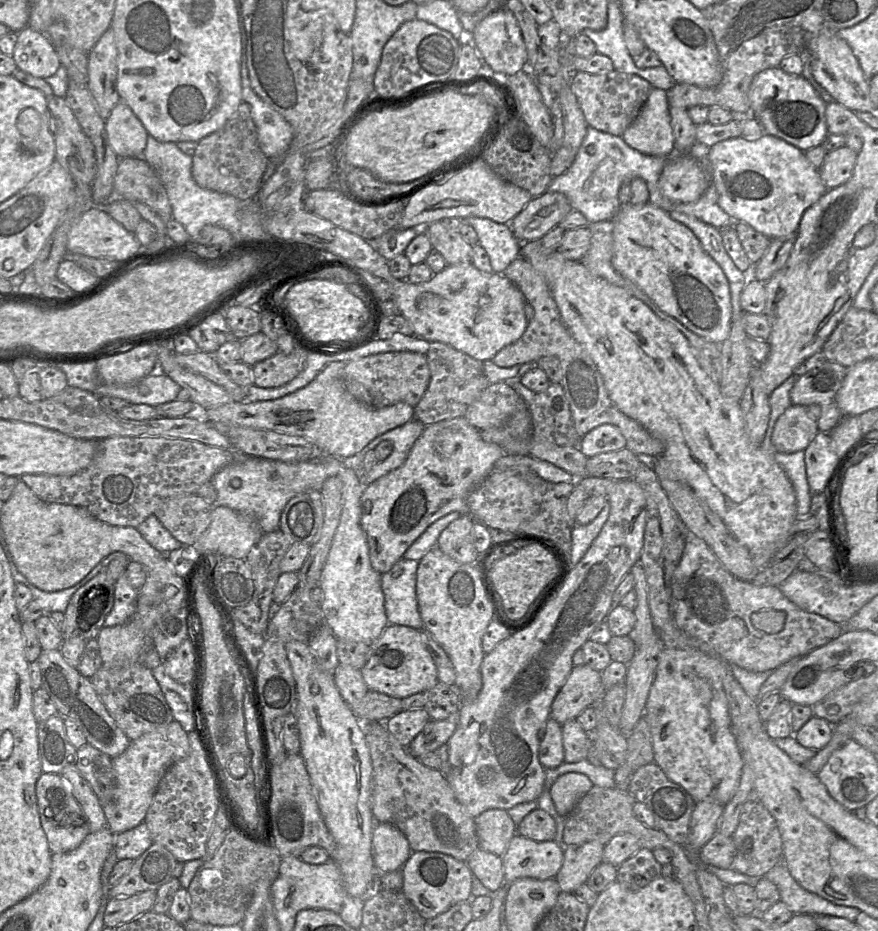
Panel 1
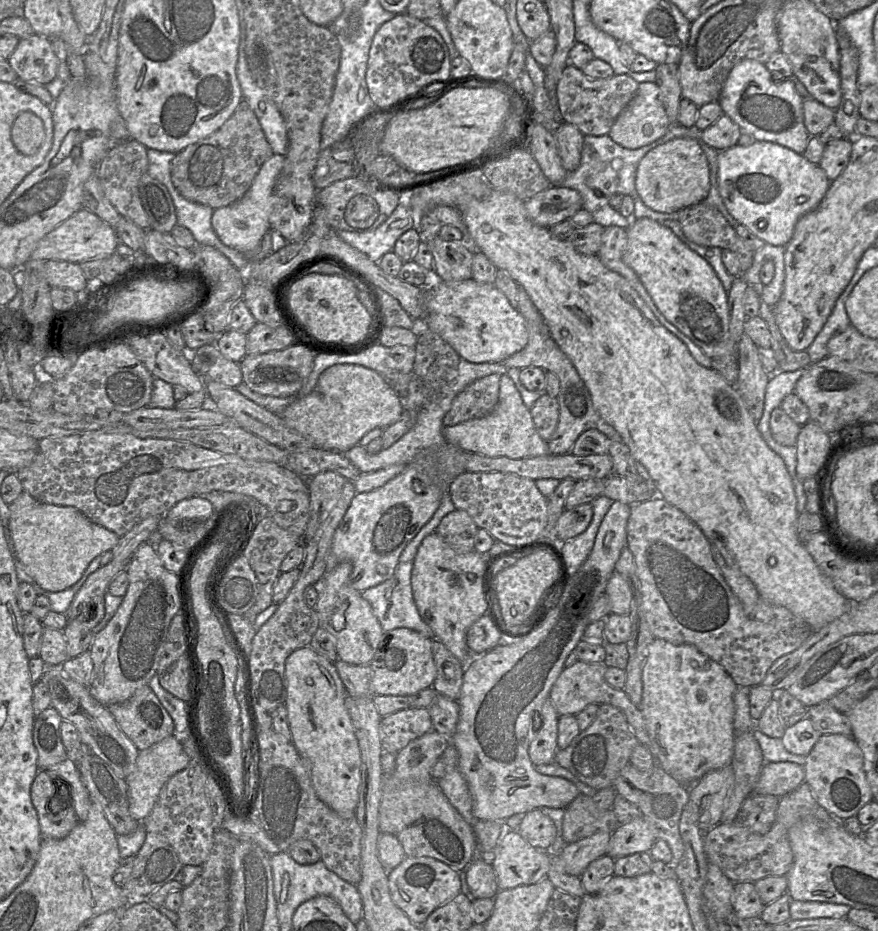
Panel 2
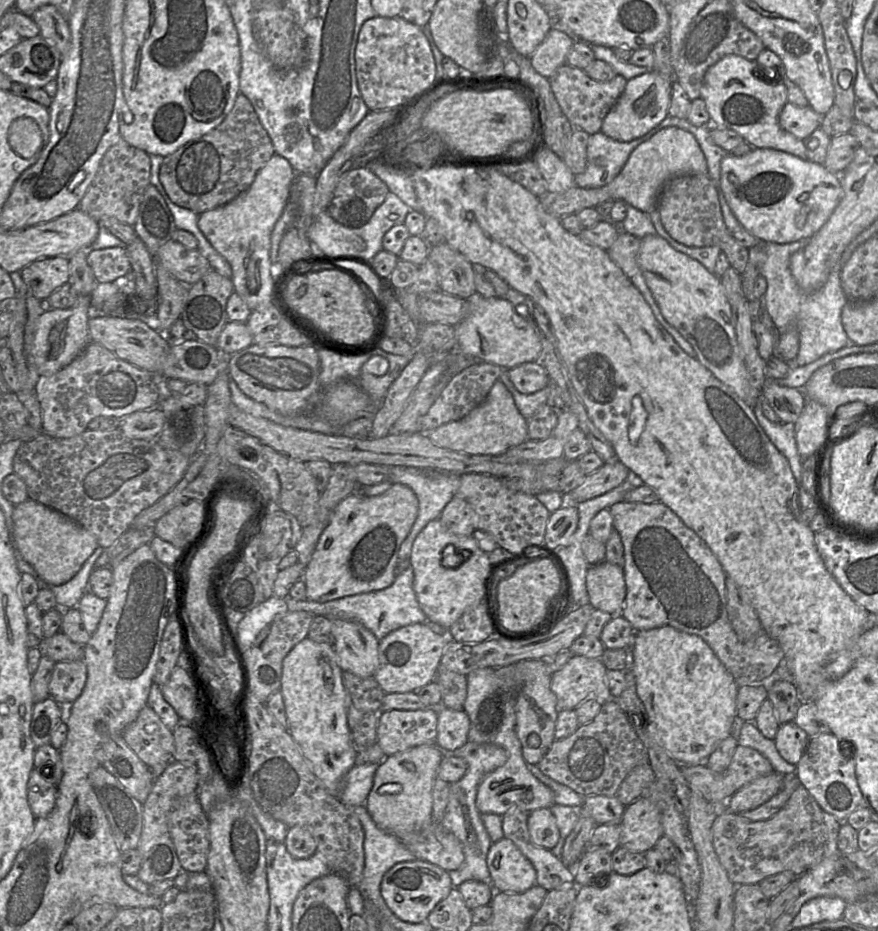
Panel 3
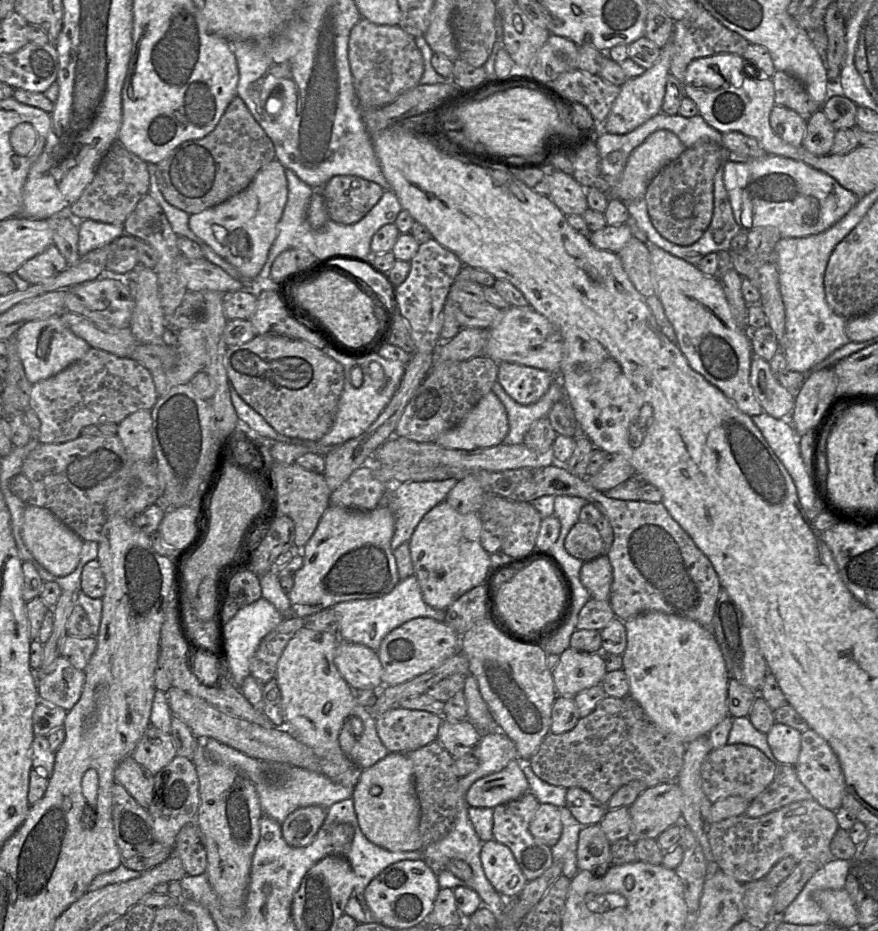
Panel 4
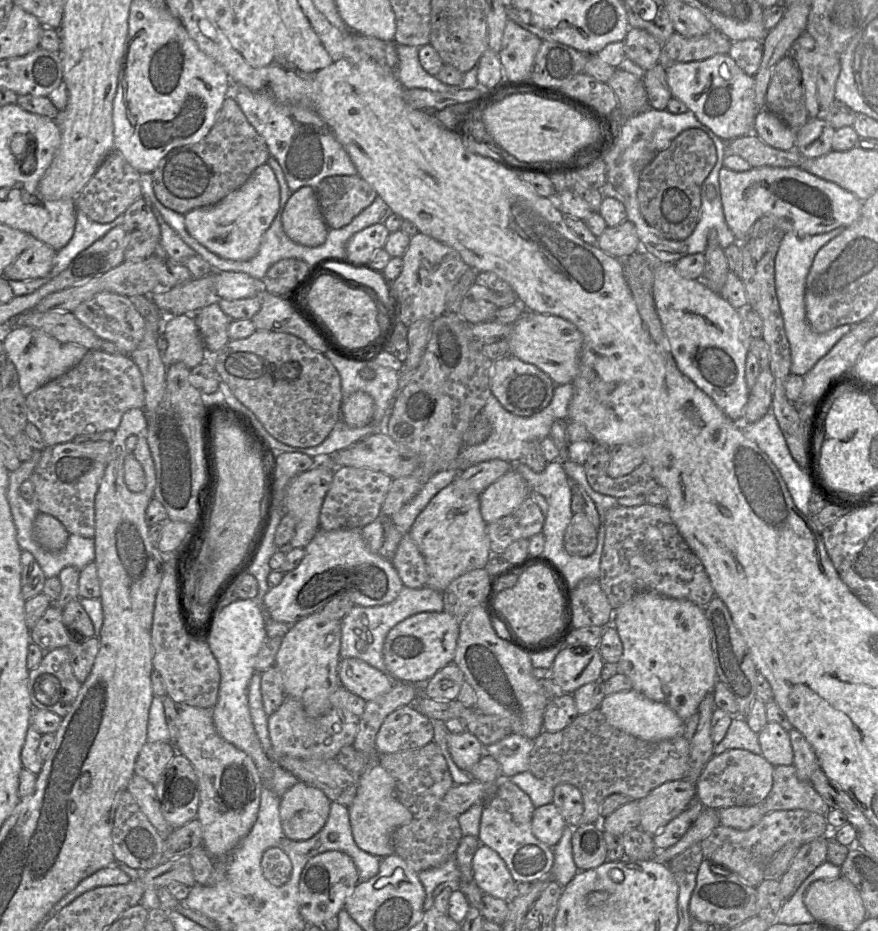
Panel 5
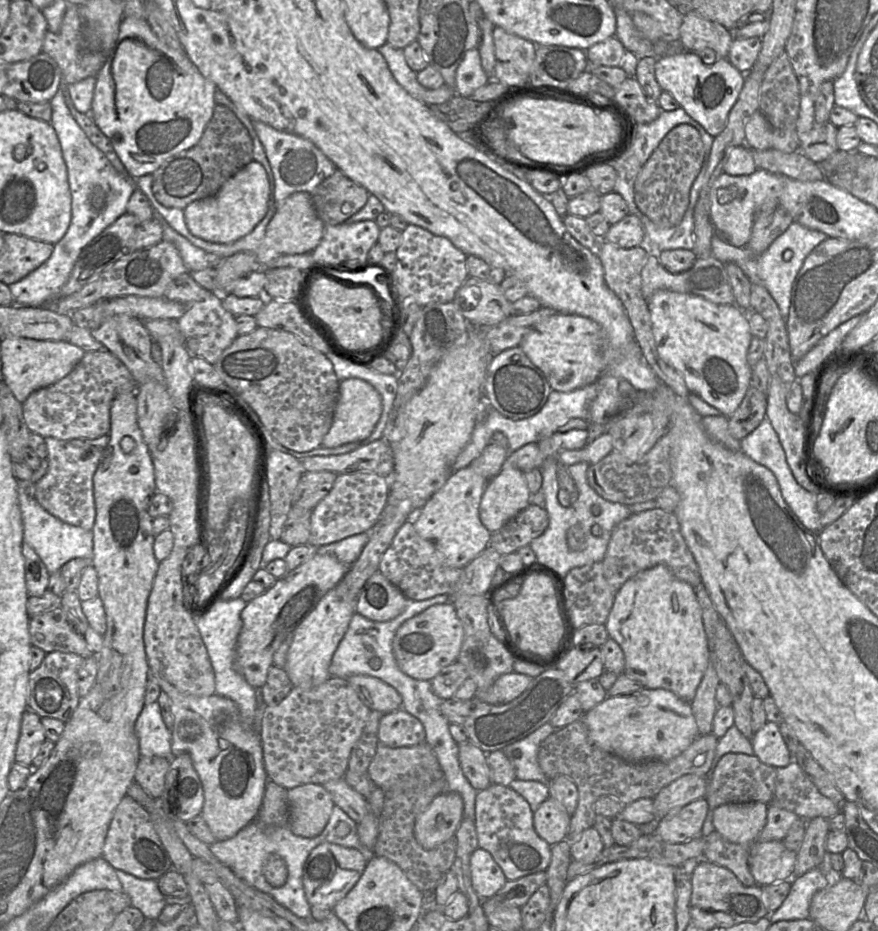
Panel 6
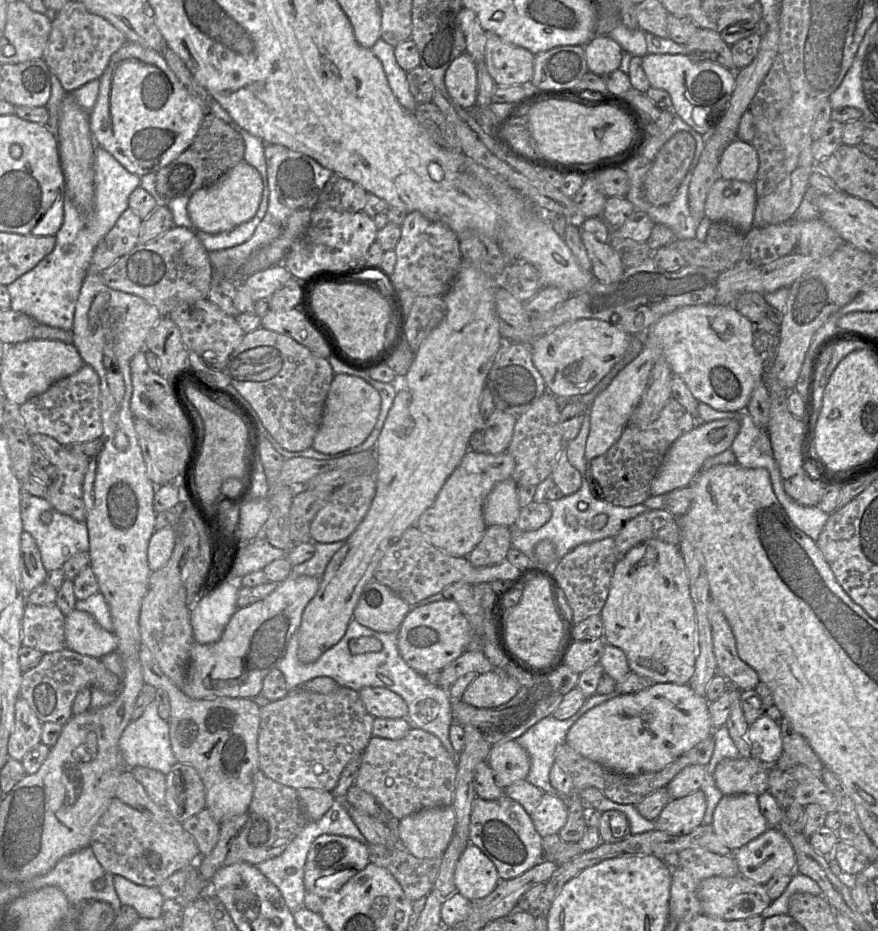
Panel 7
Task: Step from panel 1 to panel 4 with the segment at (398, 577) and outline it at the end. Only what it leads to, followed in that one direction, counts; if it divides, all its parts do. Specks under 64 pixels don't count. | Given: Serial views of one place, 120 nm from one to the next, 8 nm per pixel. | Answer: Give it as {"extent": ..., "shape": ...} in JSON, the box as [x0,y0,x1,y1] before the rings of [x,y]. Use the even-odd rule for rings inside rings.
{"extent":[332,574,446,651],"shape":[[[415,574],[400,580],[387,594],[375,598],[343,601],[332,606],[339,621],[339,639],[363,644],[377,651],[382,639],[393,629],[405,622],[417,618],[428,617],[444,622],[446,610],[435,609],[423,600],[418,579]]]}

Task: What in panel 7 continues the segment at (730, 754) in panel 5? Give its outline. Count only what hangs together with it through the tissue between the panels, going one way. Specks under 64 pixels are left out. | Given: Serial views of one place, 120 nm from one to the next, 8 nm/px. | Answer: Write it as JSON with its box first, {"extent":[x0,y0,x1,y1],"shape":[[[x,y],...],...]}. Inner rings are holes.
{"extent":[715,757,769,796],"shape":[[[753,757],[723,759],[716,767],[715,783],[724,796],[755,794],[759,796],[769,790],[767,766]]]}

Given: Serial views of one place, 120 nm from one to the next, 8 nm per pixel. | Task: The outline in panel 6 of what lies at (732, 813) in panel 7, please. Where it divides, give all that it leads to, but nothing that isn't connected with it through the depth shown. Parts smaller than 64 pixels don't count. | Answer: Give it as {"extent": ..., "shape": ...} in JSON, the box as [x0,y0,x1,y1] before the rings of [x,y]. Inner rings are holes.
{"extent":[713,802,768,845],"shape":[[[764,802],[727,803],[713,811],[713,825],[729,842],[751,845],[767,822],[768,804]]]}

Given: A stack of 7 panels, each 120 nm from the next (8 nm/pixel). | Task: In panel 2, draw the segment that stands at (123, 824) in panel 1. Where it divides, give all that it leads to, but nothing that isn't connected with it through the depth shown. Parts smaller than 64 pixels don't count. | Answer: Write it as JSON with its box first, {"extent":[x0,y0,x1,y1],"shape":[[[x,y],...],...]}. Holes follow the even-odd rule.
{"extent":[126,735,190,822],"shape":[[[174,735],[139,752],[133,772],[126,778],[128,785],[129,811],[134,819],[142,822],[152,811],[162,787],[177,772],[190,762],[183,746]]]}

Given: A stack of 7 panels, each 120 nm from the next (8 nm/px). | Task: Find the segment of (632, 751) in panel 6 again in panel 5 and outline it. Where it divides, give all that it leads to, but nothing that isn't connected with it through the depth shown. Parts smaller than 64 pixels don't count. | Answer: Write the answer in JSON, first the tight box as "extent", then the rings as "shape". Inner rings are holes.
{"extent":[599,689,685,742],"shape":[[[633,689],[607,695],[599,710],[614,728],[646,741],[657,742],[684,736],[685,721],[668,705],[653,701]]]}

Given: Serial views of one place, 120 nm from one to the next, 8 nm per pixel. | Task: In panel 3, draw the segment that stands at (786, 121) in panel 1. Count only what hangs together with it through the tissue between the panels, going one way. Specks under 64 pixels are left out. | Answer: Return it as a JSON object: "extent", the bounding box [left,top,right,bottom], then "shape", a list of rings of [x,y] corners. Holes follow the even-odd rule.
{"extent":[700,55,806,158],"shape":[[[727,55],[709,67],[704,75],[700,98],[706,103],[711,122],[719,128],[738,132],[752,148],[771,148],[806,158],[804,141],[784,130],[778,122],[780,111],[788,103],[787,88],[783,82],[771,81],[770,78],[764,78],[765,75],[769,74],[765,74],[755,60],[751,61],[738,55]]]}

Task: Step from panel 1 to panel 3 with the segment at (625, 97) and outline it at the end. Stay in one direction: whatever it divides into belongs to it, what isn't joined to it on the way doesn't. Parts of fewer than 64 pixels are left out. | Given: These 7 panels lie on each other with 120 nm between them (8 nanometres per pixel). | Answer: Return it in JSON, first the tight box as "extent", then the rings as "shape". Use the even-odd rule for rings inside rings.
{"extent":[548,63,626,135],"shape":[[[565,63],[558,67],[548,78],[551,90],[568,121],[574,128],[581,129],[589,135],[601,131],[602,123],[626,87],[626,80],[616,75],[610,81],[596,81],[583,69]]]}

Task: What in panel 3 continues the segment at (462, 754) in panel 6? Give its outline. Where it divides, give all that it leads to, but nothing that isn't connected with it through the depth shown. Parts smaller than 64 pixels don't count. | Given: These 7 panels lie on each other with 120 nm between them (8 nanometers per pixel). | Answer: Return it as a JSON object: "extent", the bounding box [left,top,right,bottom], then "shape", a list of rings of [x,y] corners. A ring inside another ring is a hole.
{"extent":[436,708,470,753],"shape":[[[438,708],[436,745],[444,753],[452,753],[468,742],[470,719],[463,710]]]}

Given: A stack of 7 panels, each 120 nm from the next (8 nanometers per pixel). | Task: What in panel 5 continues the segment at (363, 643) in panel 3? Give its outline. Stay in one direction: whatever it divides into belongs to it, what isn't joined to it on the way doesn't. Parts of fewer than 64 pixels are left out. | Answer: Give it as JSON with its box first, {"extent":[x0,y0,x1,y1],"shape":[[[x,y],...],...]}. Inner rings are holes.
{"extent":[339,658,393,702],"shape":[[[340,658],[339,680],[366,702],[388,693],[393,687],[388,675],[358,658]]]}

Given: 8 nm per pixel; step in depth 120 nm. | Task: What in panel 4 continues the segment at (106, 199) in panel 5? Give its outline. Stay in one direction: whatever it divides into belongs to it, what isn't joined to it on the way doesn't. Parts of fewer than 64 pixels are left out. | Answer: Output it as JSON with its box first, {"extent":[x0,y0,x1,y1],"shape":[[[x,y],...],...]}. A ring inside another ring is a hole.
{"extent":[69,142,149,224],"shape":[[[116,142],[100,161],[92,182],[69,209],[77,220],[122,224],[138,202],[149,192],[148,163]]]}

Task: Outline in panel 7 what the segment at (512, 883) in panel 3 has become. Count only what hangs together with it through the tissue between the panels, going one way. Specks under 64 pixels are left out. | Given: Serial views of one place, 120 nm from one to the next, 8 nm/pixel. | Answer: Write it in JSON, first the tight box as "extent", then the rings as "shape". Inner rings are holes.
{"extent":[456,843,500,901],"shape":[[[469,843],[456,864],[456,892],[475,901],[490,894],[500,880],[494,863],[477,846]]]}

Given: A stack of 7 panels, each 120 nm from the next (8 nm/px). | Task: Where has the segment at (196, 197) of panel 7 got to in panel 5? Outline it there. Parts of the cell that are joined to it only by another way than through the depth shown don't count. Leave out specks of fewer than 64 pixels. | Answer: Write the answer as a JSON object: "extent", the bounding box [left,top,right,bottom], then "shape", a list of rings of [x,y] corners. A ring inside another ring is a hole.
{"extent":[185,163,279,261],"shape":[[[264,163],[252,172],[240,188],[218,203],[186,213],[185,227],[194,239],[216,255],[246,261],[257,254],[262,236],[278,212],[279,201],[278,181],[272,168]]]}

